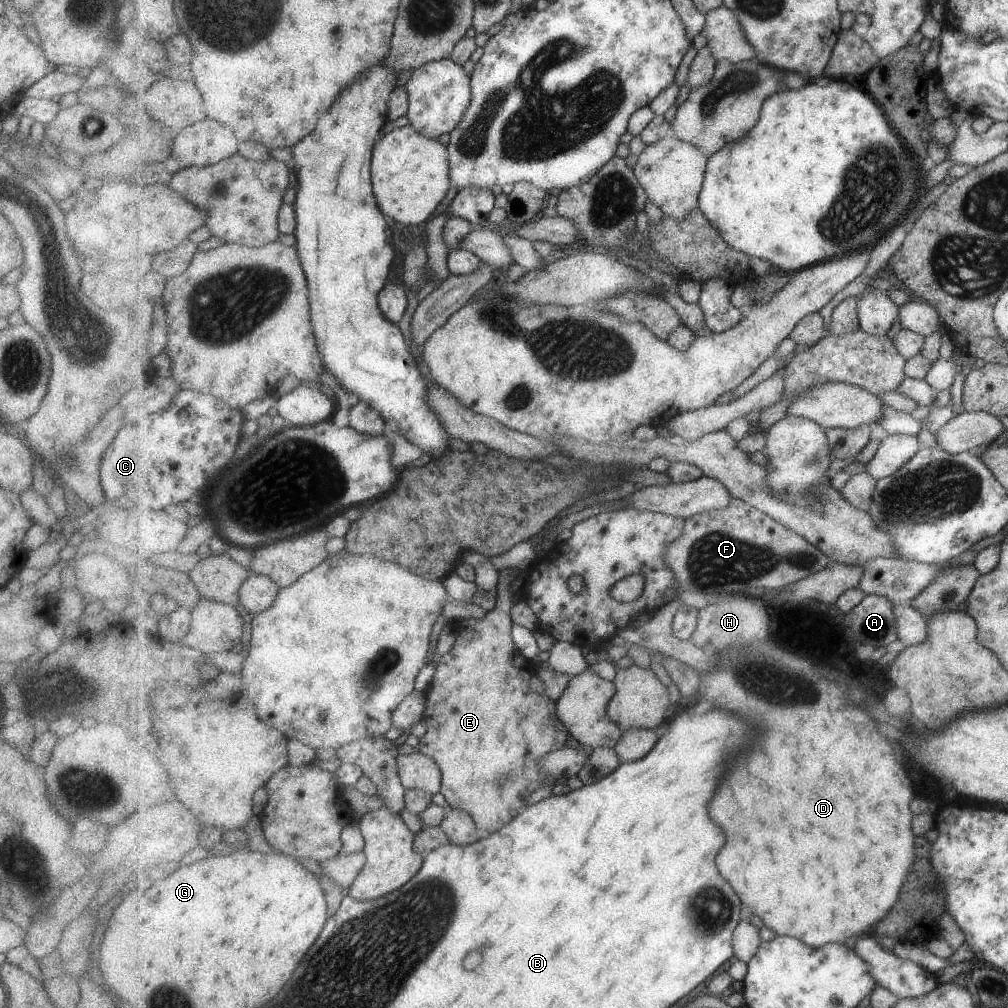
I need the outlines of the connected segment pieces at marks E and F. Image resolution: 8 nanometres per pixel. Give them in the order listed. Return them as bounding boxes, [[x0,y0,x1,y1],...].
[[417,569,570,834],[664,499,831,598]]

